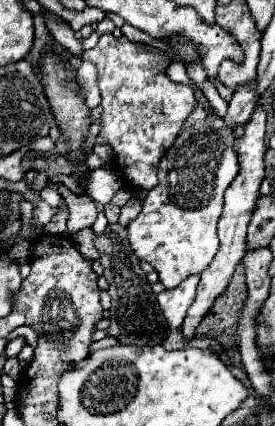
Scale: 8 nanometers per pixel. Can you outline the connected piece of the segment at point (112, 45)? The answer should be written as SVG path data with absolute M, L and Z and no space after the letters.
M103 35L81 59L95 63L99 71L99 89L103 97L103 127L99 135L111 143L119 175L129 187L153 189L157 185L161 157L173 145L185 119L195 109L195 91L189 85L175 83L167 77L167 67L171 63L167 55L133 43L127 37L115 39L113 35Z

